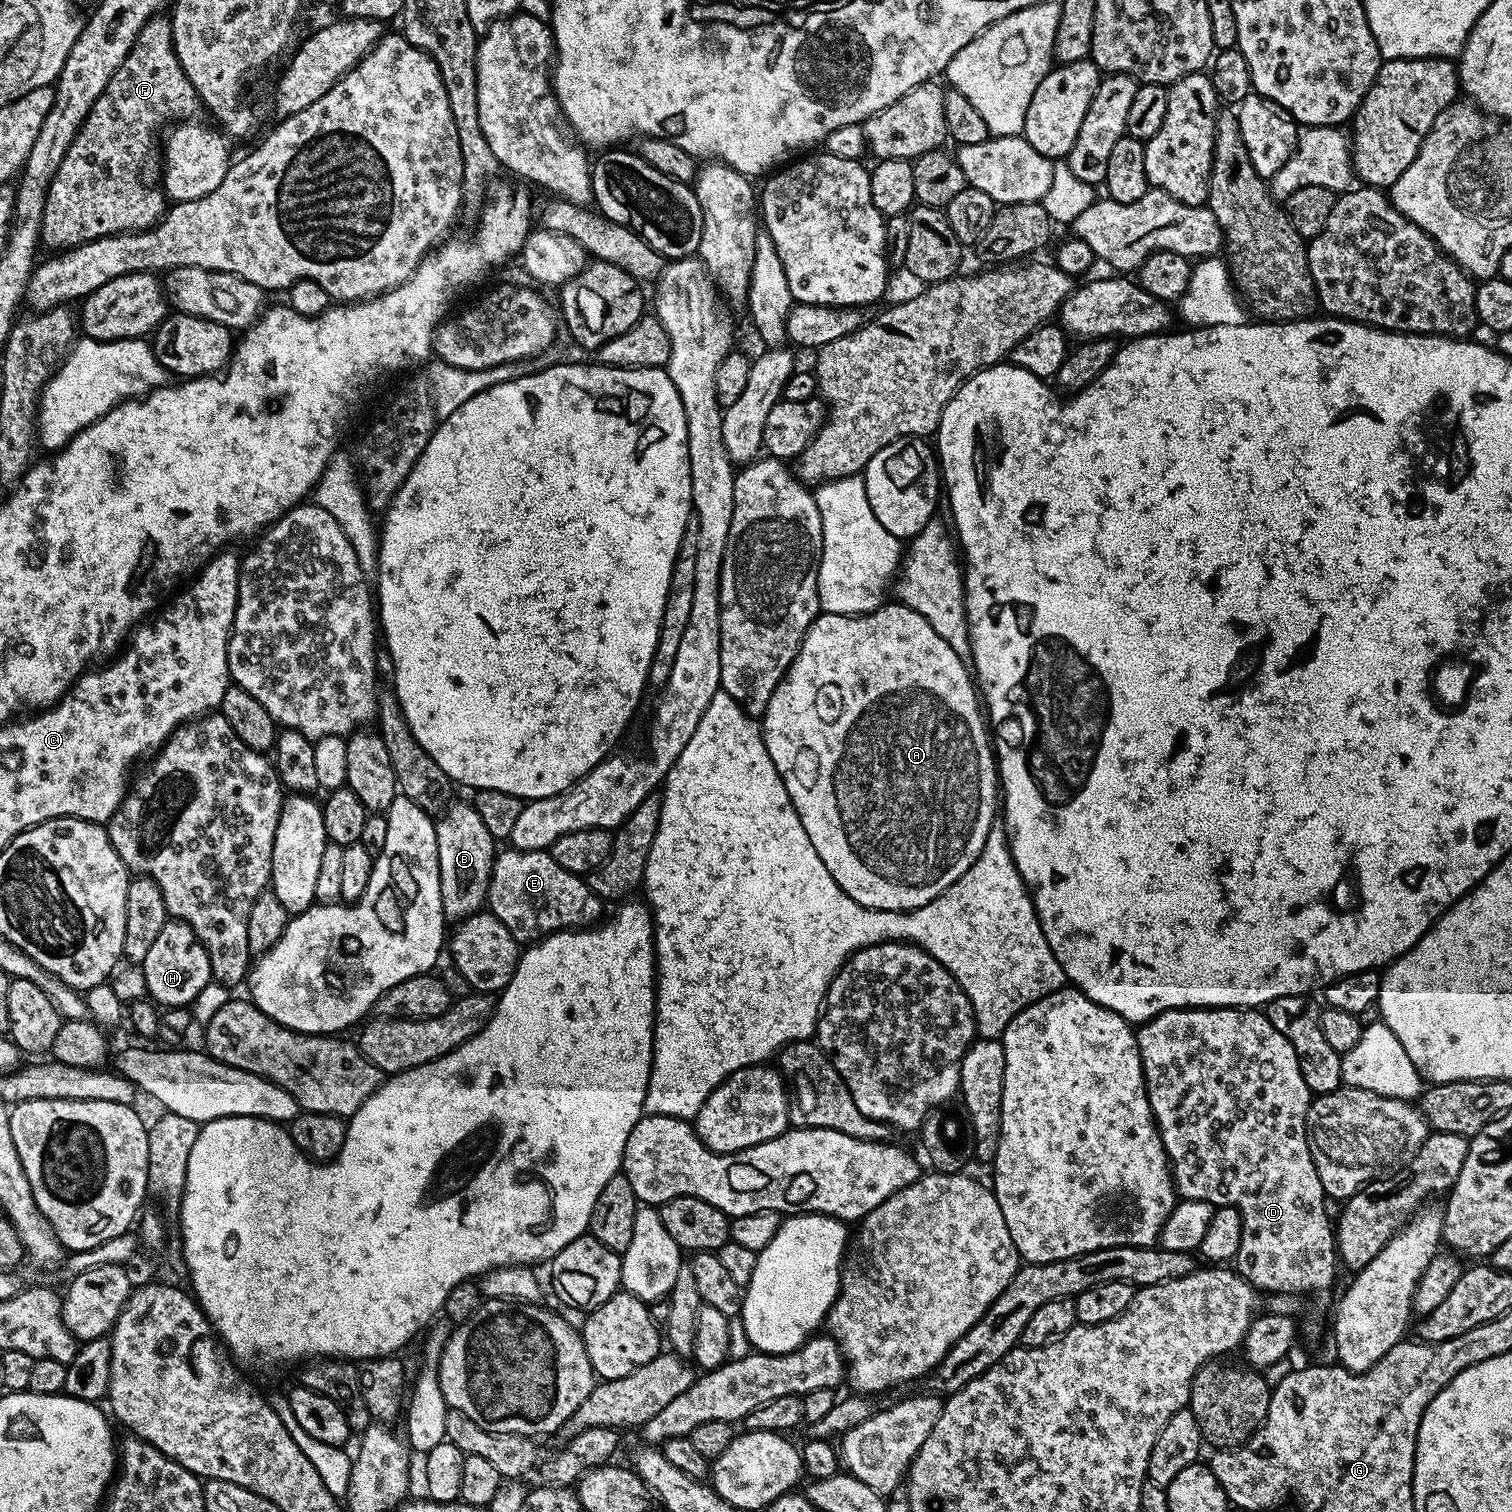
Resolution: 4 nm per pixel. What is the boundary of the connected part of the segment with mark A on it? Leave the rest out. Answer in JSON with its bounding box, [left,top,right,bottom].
[762,602,998,912]

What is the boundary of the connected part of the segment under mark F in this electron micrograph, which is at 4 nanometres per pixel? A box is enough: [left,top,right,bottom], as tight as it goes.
[42,14,198,250]

